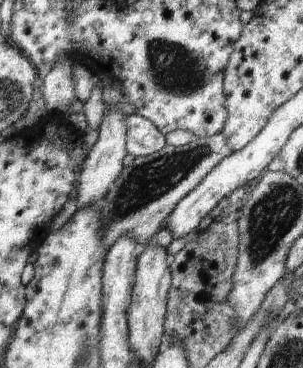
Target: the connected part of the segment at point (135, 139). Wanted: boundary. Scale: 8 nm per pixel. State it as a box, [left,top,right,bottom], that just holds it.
[125,113,166,157]

